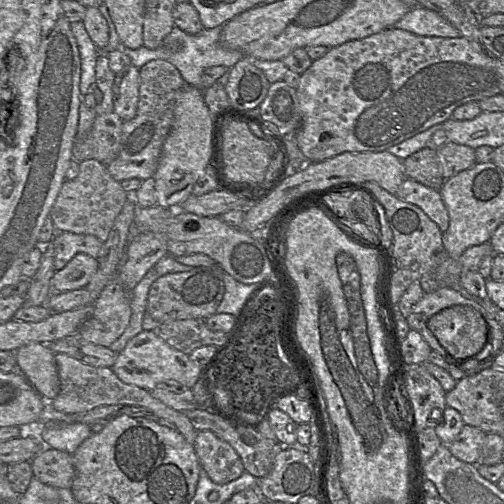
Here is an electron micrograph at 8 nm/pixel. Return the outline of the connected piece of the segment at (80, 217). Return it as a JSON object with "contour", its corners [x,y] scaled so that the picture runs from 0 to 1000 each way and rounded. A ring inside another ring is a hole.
{"contour":[[[175,315],[159,323],[149,355],[125,363],[97,429],[105,437],[111,460],[177,464],[206,482],[254,395],[256,383],[220,349],[212,329],[190,315]]]}

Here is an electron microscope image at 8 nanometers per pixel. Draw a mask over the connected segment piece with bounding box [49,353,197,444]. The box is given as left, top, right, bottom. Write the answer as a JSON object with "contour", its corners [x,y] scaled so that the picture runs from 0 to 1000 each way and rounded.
{"contour":[[[109,700],[109,714],[119,756],[119,776],[103,796],[97,796],[97,802],[111,815],[131,821],[151,821],[173,817],[200,806],[278,806],[298,813],[313,829],[341,837],[349,853],[375,879],[383,881],[391,855],[367,817],[341,812],[308,792],[296,776],[284,770],[242,758],[216,728],[179,726],[127,700]]]}

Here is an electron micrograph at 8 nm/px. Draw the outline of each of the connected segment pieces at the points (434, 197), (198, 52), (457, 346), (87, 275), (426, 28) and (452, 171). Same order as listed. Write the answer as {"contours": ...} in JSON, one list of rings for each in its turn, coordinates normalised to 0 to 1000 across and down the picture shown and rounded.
{"contours":[[[[806,353],[790,373],[786,389],[798,399],[829,409],[869,446],[877,462],[889,454],[891,427],[871,377]]],[[[345,50],[339,65],[325,77],[321,91],[312,97],[296,97],[282,89],[272,97],[242,93],[242,99],[256,111],[260,127],[272,135],[280,135],[292,123],[312,117],[341,125],[355,139],[363,157],[375,169],[391,175],[397,175],[401,147],[409,135],[446,131],[454,137],[427,163],[446,171],[454,157],[456,135],[482,115],[482,107],[472,99],[448,97],[438,91],[435,75],[440,63],[440,52],[442,50],[421,58],[403,58],[397,65],[379,69]]],[[[903,605],[859,625],[849,651],[873,685],[901,710],[950,700],[970,675],[972,647],[940,611]]],[[[169,502],[151,504],[133,526],[109,540],[103,579],[129,579],[171,569],[192,540],[194,516]]],[[[825,12],[806,26],[780,56],[798,58],[831,71],[909,75],[915,65],[873,28]]],[[[889,280],[865,302],[881,355],[891,355],[944,325],[942,296],[925,288]]]]}

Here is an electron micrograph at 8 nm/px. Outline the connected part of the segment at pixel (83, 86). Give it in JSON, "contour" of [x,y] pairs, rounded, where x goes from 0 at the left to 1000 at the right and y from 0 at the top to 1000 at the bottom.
{"contour":[[[163,40],[145,42],[139,54],[153,81],[159,105],[159,185],[171,188],[179,169],[188,163],[188,131],[194,113],[194,95],[173,65]]]}

